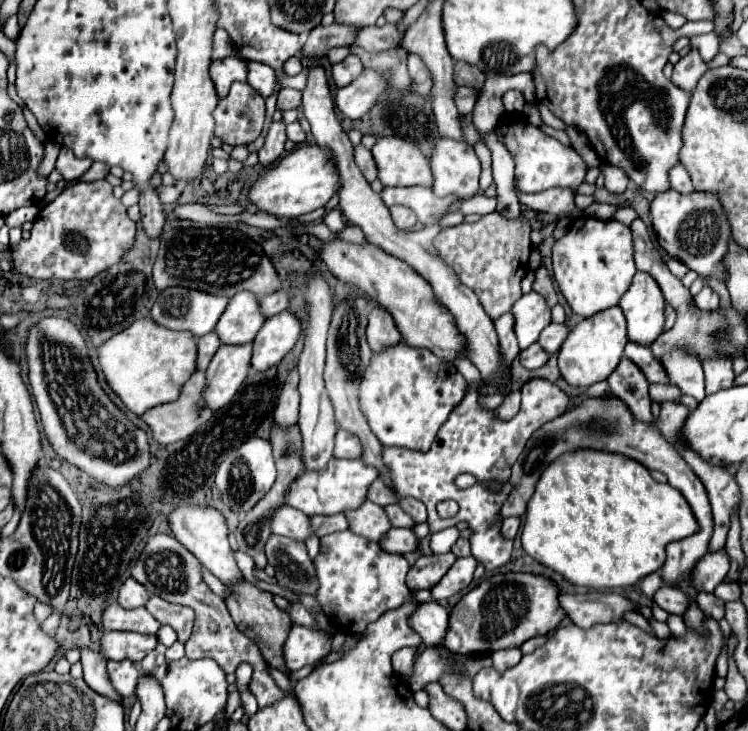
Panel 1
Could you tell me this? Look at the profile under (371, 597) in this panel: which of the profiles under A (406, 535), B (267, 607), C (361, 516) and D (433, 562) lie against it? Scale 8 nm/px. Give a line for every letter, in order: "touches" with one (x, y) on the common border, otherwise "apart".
A: touches (389, 551)
B: apart
C: touches (362, 536)
D: touches (406, 582)

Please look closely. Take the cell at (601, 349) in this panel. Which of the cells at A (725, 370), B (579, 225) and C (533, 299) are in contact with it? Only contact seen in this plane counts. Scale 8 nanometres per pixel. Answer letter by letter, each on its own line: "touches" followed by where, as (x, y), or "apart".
A: apart
B: touches (599, 311)
C: apart

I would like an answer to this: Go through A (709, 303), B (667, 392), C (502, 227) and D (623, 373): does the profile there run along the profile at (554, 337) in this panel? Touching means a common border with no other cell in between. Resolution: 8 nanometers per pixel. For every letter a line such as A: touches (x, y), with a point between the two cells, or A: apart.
A: apart
B: apart
C: apart
D: apart

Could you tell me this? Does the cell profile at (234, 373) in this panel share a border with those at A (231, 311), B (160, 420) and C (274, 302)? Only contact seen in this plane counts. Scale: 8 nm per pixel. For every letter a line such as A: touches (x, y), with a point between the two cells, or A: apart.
A: touches (234, 345)
B: touches (202, 398)
C: apart

